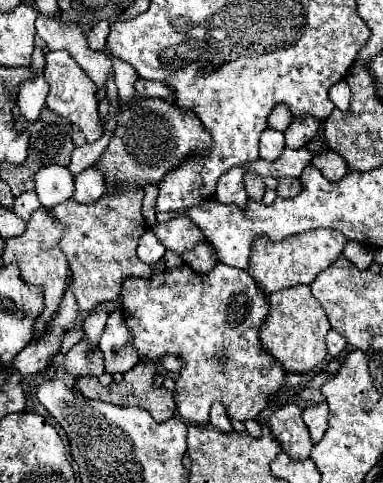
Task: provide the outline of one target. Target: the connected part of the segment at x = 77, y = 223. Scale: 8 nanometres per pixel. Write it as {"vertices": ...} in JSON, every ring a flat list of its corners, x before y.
{"vertices":[[136,187,122,193,116,191,114,195,102,195,92,205,80,204,69,198,50,209,50,213,66,226,60,249,70,263,74,295,82,311,92,311,100,303,118,299,122,281,128,277,152,277,152,267,136,257,138,239,148,229,146,219,142,217,142,197,144,189]]}

